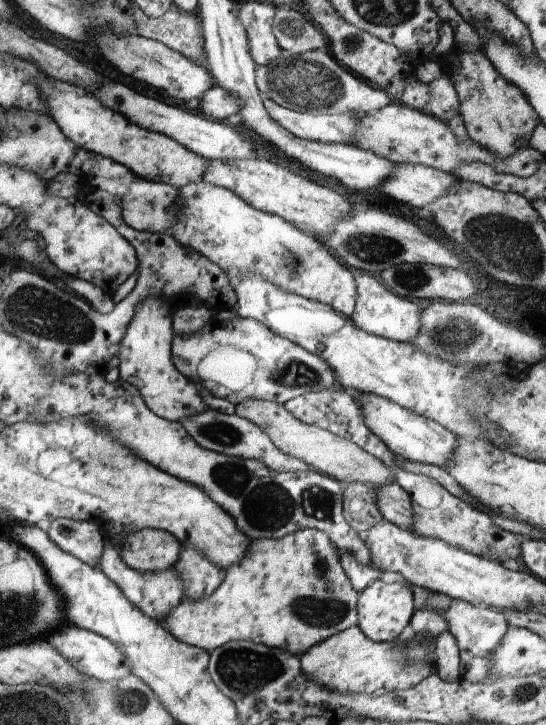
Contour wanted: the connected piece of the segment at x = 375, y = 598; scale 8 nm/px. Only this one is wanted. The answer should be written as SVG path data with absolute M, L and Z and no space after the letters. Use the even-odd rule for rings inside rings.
M381 579L372 580L371 584L360 594L357 600L358 628L369 640L376 643L393 642L400 637L414 613L414 594L406 584L394 582L386 584Z

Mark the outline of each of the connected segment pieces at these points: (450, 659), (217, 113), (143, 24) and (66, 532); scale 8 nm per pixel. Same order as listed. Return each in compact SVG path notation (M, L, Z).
M447 631L436 640L434 656L436 658L437 675L445 682L459 680L461 659L456 638Z
M214 84L205 93L205 96L199 98L198 110L204 116L222 121L232 116L232 114L237 114L241 110L241 104L236 95L232 95L228 90Z
M134 4L130 15L136 20L135 34L161 41L185 58L204 64L205 38L197 11L187 14L172 7L163 16L148 17Z
M62 518L51 524L48 534L63 552L90 567L99 567L104 551L103 537L99 529L98 523Z

